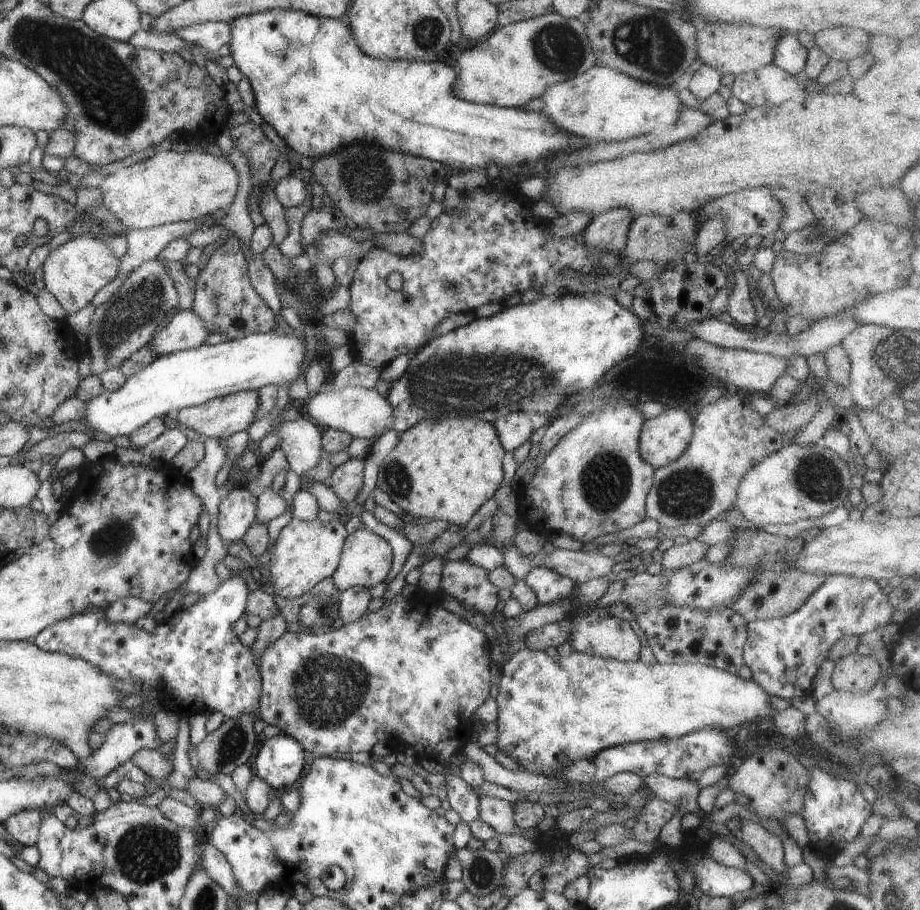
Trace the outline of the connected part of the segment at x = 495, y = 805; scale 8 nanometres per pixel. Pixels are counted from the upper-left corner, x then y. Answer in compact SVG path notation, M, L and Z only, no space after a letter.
M480 796L478 799L478 819L493 828L496 835L502 836L517 831L515 820L513 820L512 803L487 796Z

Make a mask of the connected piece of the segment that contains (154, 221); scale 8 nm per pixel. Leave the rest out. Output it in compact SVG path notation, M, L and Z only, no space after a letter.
M157 150L150 158L105 175L105 179L98 187L101 190L98 201L111 210L113 216L125 226L125 229L144 229L177 221L194 220L219 209L229 210L237 190L237 172L229 166L227 158L219 156L215 150L179 153L171 150Z

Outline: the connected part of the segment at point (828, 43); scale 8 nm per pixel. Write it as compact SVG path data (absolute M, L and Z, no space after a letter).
M834 26L813 34L813 44L821 48L829 59L848 61L860 54L869 53L872 36L859 28Z

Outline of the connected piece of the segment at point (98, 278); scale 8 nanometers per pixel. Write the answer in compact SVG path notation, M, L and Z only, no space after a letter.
M83 232L48 252L41 266L45 288L57 299L67 317L87 305L97 290L115 278L119 259L113 255L107 243L93 238L89 232Z

